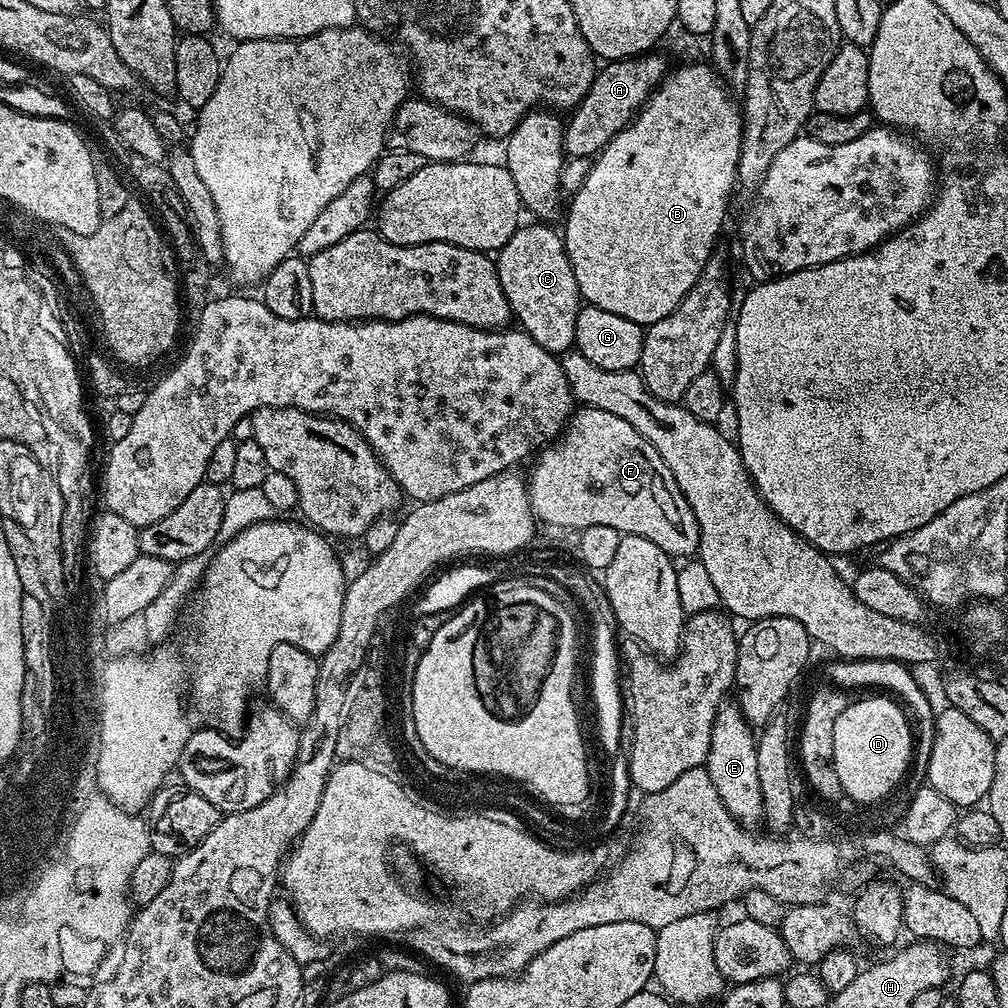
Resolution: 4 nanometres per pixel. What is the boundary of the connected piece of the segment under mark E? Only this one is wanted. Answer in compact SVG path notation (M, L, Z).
M725 702L720 705L714 718L714 734L710 734L710 754L706 761L706 771L726 810L730 810L735 820L745 826L756 826L752 825L756 823L759 825L764 818L762 786L758 784L757 739L757 733L744 717L739 703Z

